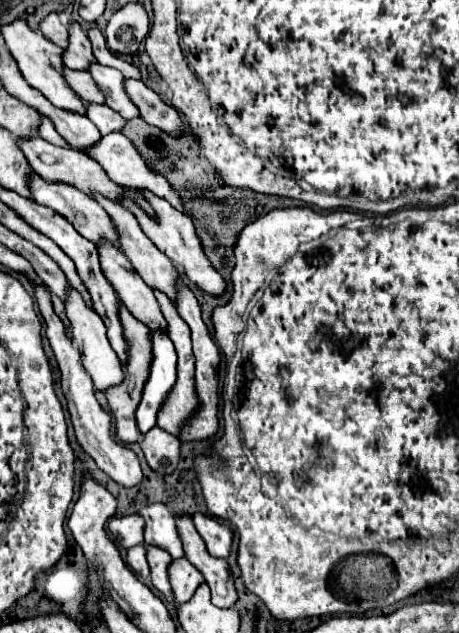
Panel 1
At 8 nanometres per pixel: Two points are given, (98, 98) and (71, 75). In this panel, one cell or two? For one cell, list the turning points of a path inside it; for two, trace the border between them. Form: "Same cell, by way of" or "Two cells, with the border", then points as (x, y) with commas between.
Same cell, by way of (87, 86)

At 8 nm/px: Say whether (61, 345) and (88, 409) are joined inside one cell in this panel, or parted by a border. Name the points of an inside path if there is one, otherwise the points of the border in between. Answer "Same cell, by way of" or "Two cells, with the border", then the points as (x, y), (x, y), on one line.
Same cell, by way of (80, 387)

